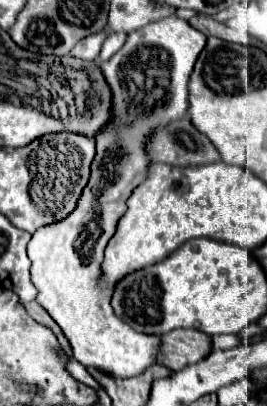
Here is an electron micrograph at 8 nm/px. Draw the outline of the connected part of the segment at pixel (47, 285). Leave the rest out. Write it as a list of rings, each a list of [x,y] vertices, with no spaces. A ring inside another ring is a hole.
[[[168,16],[140,30],[130,32],[126,44],[110,60],[100,64],[100,70],[112,90],[112,118],[94,136],[96,156],[92,160],[90,180],[84,186],[76,208],[64,220],[38,228],[28,242],[28,258],[32,262],[32,268],[30,268],[32,282],[38,288],[36,302],[48,310],[48,314],[56,320],[56,324],[70,340],[74,350],[74,360],[78,360],[86,368],[100,370],[114,378],[132,378],[142,374],[150,366],[160,364],[162,340],[158,336],[140,334],[114,316],[110,306],[110,294],[100,284],[100,264],[104,258],[104,248],[108,240],[114,236],[118,220],[128,210],[126,200],[130,198],[132,190],[140,186],[140,182],[144,182],[148,176],[148,168],[152,160],[150,160],[146,142],[150,142],[150,136],[154,134],[156,128],[188,116],[190,72],[194,70],[194,62],[204,46],[206,46],[206,36],[202,32],[194,30],[186,20],[178,16]]]

